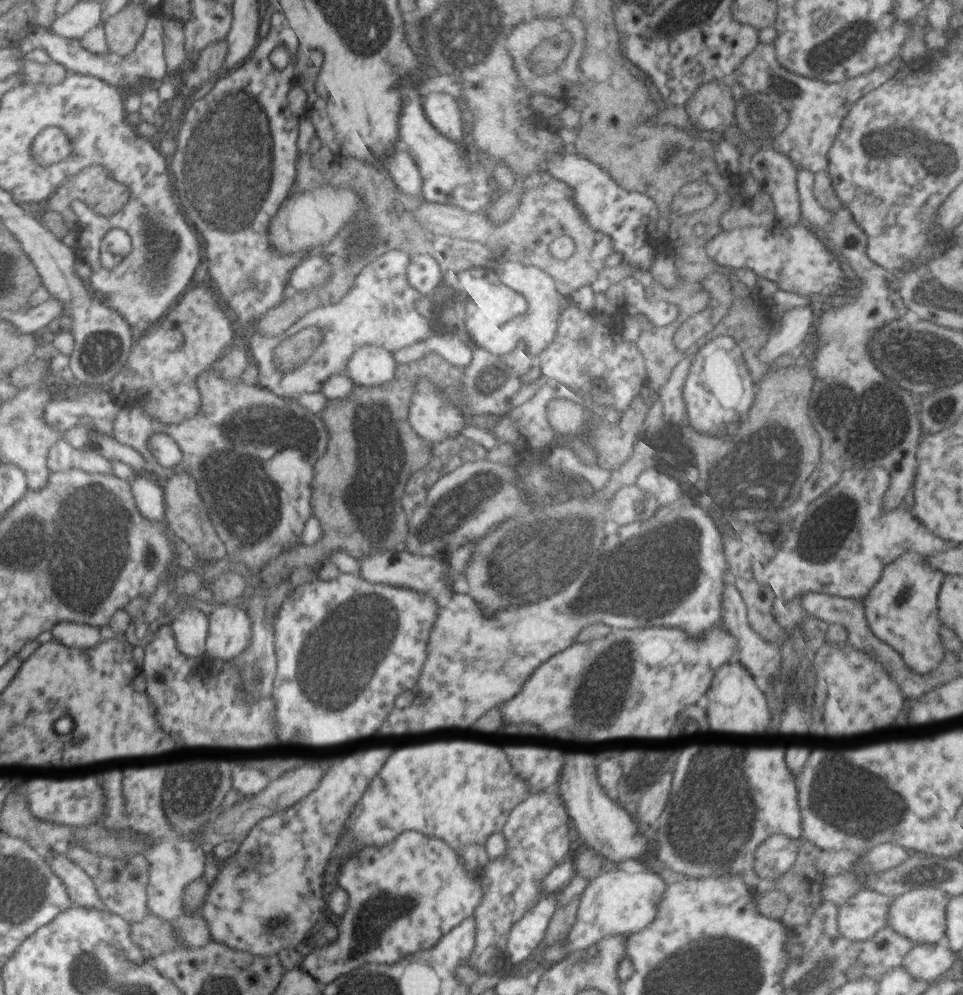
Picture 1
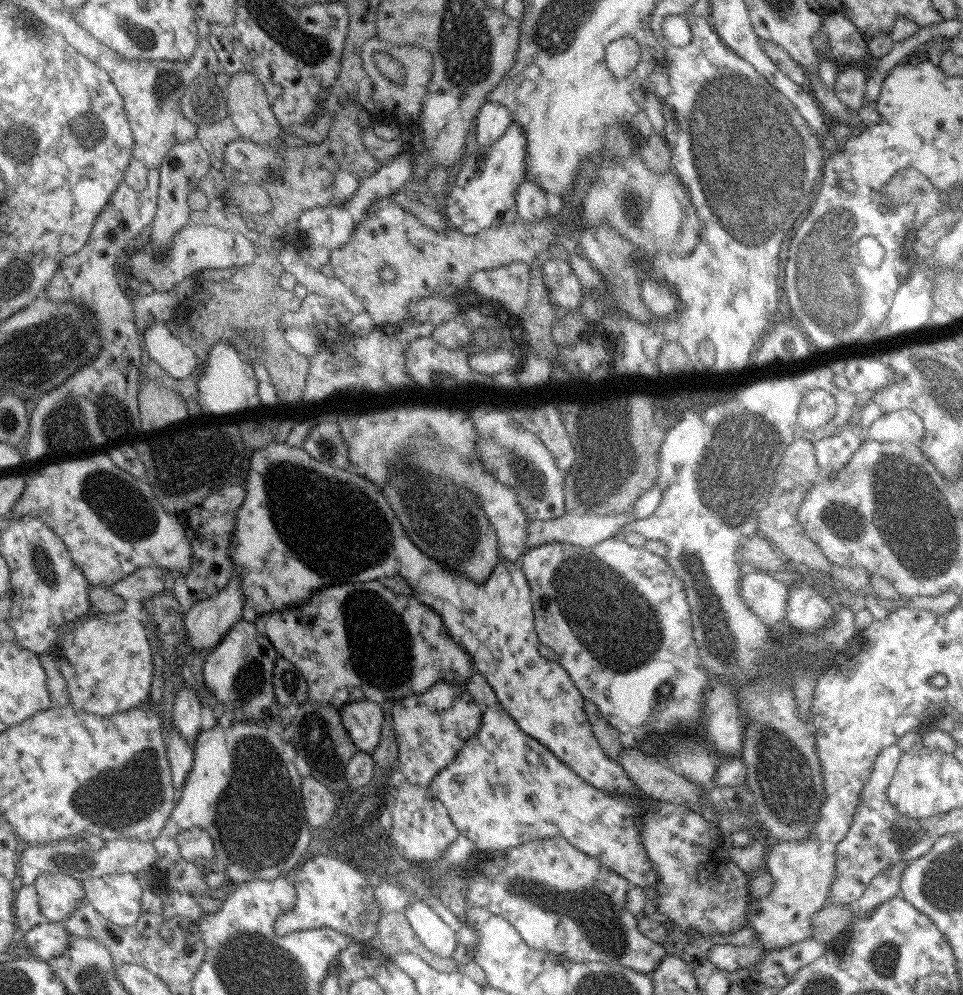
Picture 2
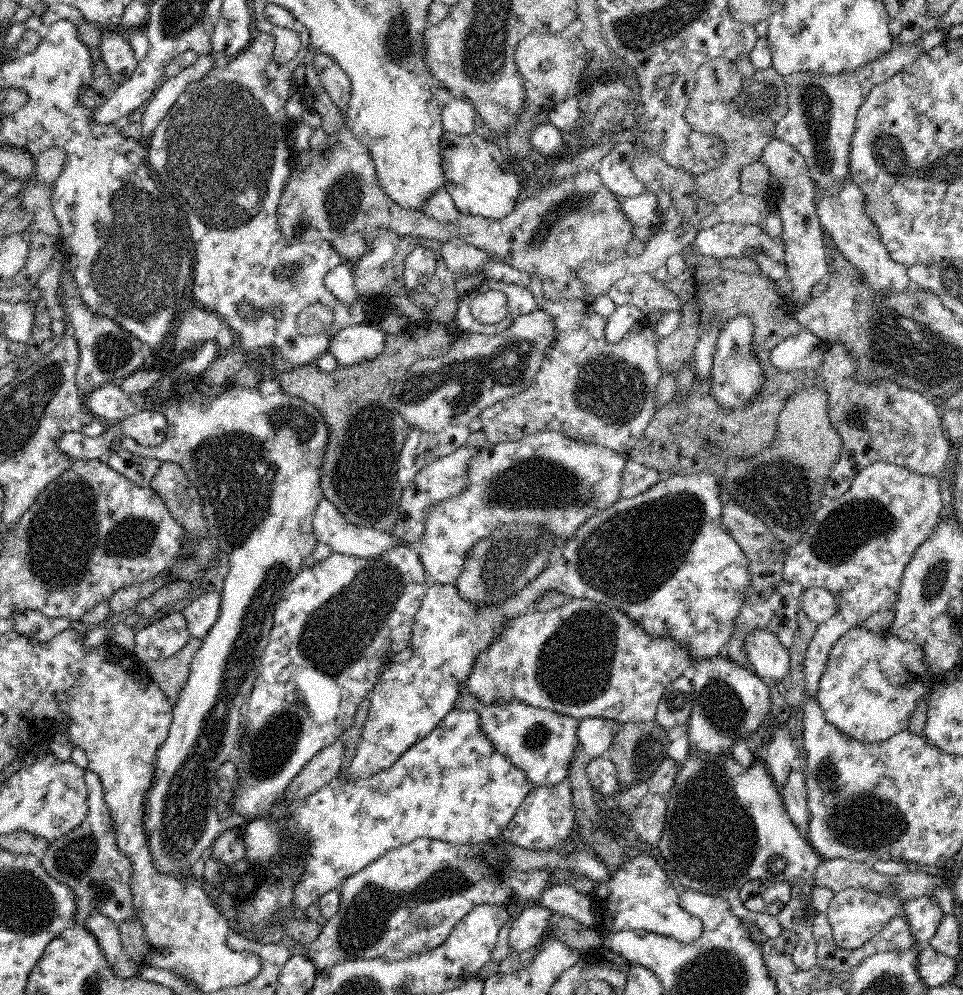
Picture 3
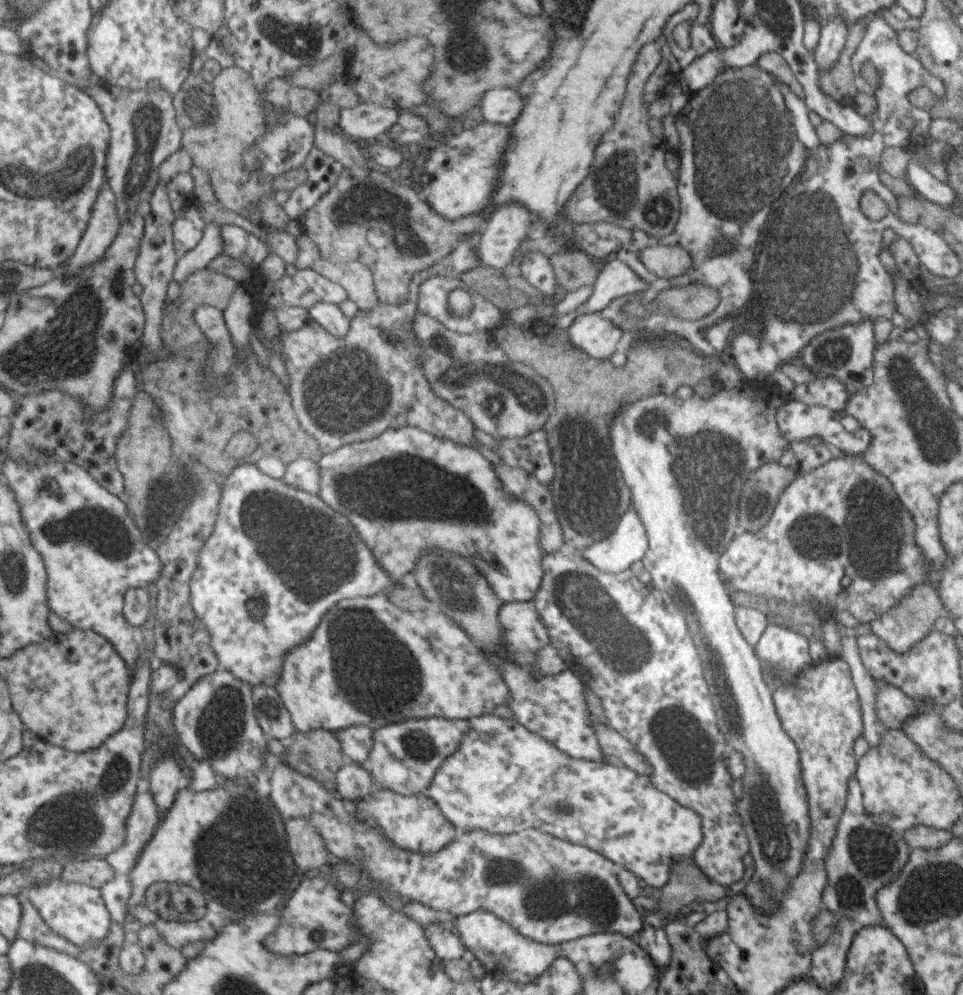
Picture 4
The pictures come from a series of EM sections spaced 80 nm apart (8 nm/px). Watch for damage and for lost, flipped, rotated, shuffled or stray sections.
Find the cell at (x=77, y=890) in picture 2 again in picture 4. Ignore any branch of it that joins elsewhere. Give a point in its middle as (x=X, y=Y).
(x=5, y=912)

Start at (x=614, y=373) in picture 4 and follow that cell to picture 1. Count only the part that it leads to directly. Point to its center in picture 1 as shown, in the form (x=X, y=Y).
(x=356, y=489)

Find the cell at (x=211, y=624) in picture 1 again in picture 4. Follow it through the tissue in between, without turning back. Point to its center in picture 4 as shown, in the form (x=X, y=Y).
(x=752, y=624)

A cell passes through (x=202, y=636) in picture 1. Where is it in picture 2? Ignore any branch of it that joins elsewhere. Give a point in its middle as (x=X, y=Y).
(x=808, y=611)

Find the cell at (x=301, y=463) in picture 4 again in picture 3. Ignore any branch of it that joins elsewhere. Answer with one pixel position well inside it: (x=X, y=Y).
(x=636, y=478)

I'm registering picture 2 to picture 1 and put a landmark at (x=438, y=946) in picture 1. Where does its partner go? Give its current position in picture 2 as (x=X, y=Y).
(x=529, y=944)

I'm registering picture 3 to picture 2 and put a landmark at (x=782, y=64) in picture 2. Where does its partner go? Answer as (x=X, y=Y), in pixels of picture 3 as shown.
(x=188, y=60)

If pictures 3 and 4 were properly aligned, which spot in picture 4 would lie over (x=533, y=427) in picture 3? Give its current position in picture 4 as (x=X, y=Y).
(x=419, y=429)

